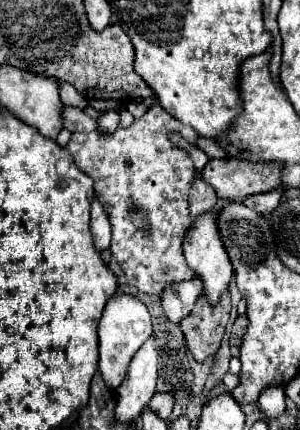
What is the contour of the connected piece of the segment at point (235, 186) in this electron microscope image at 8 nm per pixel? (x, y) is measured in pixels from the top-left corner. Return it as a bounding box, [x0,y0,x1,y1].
[201,159,279,201]

